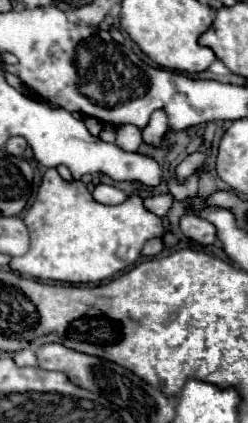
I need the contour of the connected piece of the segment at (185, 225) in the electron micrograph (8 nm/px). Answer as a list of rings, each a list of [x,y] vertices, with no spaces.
[[[185,215],[181,217],[181,231],[195,239],[201,245],[213,245],[217,241],[217,231],[215,225],[209,223],[207,219],[199,217],[199,215]]]

